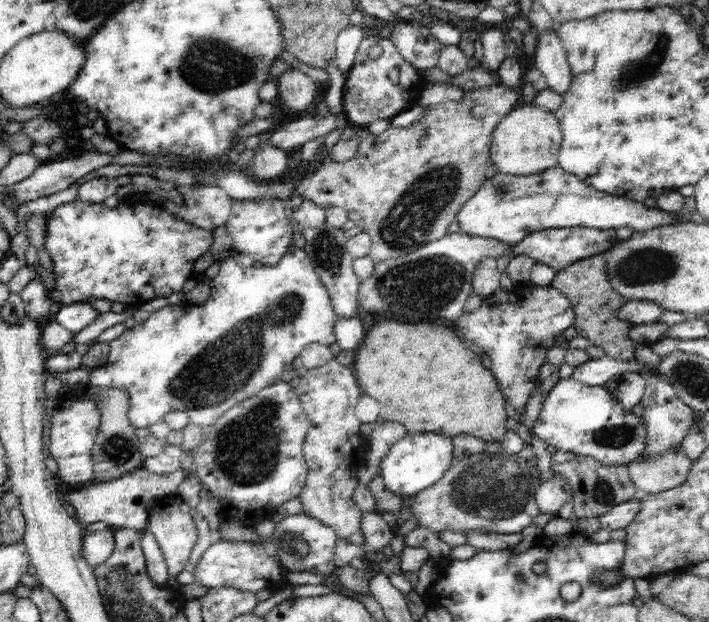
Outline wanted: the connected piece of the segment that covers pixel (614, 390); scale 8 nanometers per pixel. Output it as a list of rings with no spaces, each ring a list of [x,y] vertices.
[[[621,372],[614,375],[603,387],[619,399],[624,409],[632,411],[643,398],[645,378],[640,373]]]

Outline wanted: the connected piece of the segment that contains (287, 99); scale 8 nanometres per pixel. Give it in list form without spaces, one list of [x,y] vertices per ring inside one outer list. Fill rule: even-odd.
[[[294,66],[276,79],[279,96],[290,111],[297,115],[309,113],[321,101],[321,88],[314,80]]]

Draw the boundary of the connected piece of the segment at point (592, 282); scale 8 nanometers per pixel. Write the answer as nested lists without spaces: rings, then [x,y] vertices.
[[[608,251],[560,267],[549,286],[563,291],[571,300],[575,315],[573,334],[584,336],[586,340],[590,340],[592,346],[602,348],[608,358],[634,360],[634,350],[648,344],[632,341],[628,334],[634,325],[618,317],[619,311],[628,301],[625,301],[616,289],[609,288],[604,268],[606,255]]]

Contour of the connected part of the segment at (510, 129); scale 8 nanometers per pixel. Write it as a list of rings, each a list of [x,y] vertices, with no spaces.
[[[520,103],[512,111],[501,118],[496,130],[493,132],[491,144],[491,161],[490,163],[498,168],[498,173],[508,175],[537,175],[542,171],[549,170],[550,167],[559,165],[559,152],[561,142],[563,141],[563,132],[558,118],[555,113],[542,107],[536,107]]]

